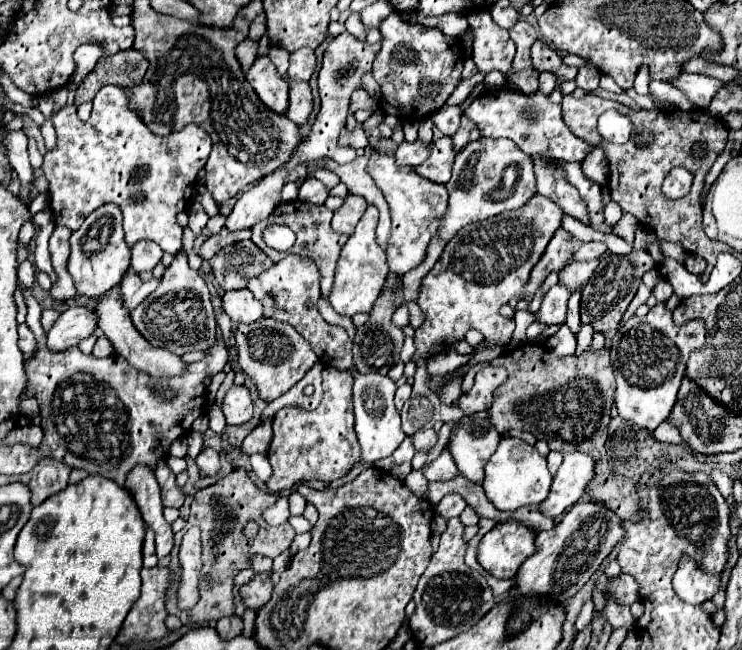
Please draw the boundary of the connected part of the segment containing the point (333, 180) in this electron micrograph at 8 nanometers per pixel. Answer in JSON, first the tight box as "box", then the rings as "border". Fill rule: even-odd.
{"box":[307,170,340,188],"border":[[[317,170],[313,173],[307,172],[308,177],[314,177],[318,180],[320,180],[325,186],[328,186],[328,188],[335,187],[338,183],[340,183],[340,180],[338,176],[336,176],[334,173],[328,171],[328,170]]]}

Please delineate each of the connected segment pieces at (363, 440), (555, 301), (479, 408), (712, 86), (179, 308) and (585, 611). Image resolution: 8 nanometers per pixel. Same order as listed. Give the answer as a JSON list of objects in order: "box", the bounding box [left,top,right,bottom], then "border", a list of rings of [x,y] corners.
[{"box":[351,368,406,462],"border":[[[356,368],[351,371],[354,379],[354,416],[356,416],[356,434],[362,446],[362,462],[378,462],[386,456],[390,456],[406,438],[406,434],[400,428],[400,414],[394,406],[394,392],[396,384],[388,376],[382,376],[378,372],[360,374]]]},{"box":[534,284,570,326],"border":[[[560,284],[552,286],[550,292],[542,300],[540,310],[534,312],[536,322],[546,324],[546,326],[550,326],[550,324],[564,324],[568,298],[570,298],[570,292],[564,286],[560,286]]]},{"box":[458,394,492,416],"border":[[[462,394],[460,400],[458,400],[458,408],[470,416],[470,414],[476,414],[476,412],[484,412],[488,410],[492,404],[492,396],[470,396],[470,394]]]},{"box":[672,74,726,108],"border":[[[682,74],[678,76],[672,86],[680,88],[682,92],[686,92],[686,96],[698,106],[698,108],[706,108],[708,102],[718,94],[720,88],[726,86],[726,82],[720,82],[716,78],[710,76],[700,76],[700,74]]]},{"box":[132,250,216,354],"border":[[[180,250],[172,264],[166,268],[158,288],[146,296],[132,312],[132,322],[136,330],[158,348],[166,348],[174,354],[208,350],[216,342],[216,320],[212,310],[212,300],[202,276],[188,266],[186,252]]]},{"box":[575,600,595,631],"border":[[[592,600],[587,601],[582,607],[578,619],[575,623],[575,627],[578,631],[582,630],[588,622],[591,622],[593,619],[593,614],[595,612],[595,606]]]}]

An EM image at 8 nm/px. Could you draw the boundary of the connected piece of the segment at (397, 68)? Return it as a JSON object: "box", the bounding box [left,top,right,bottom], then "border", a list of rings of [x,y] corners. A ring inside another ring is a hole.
{"box":[372,12,464,120],"border":[[[392,12],[382,24],[382,48],[374,58],[372,76],[380,84],[380,108],[384,114],[398,116],[400,120],[424,120],[426,114],[440,110],[448,96],[460,82],[464,62],[458,48],[458,40],[444,36],[436,28],[424,28],[420,24],[406,24],[400,14]]]}

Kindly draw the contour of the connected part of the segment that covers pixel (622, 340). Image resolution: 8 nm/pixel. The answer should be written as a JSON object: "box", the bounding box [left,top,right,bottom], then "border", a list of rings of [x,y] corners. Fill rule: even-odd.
{"box":[610,302,706,432],"border":[[[662,302],[650,308],[646,316],[642,318],[632,316],[628,322],[624,322],[618,328],[616,336],[612,338],[612,350],[610,350],[612,368],[618,382],[614,398],[618,414],[640,428],[654,432],[656,426],[668,418],[676,402],[688,354],[692,350],[702,348],[704,344],[706,344],[704,322],[694,319],[684,326],[676,326],[672,320],[672,312],[668,312]]]}

